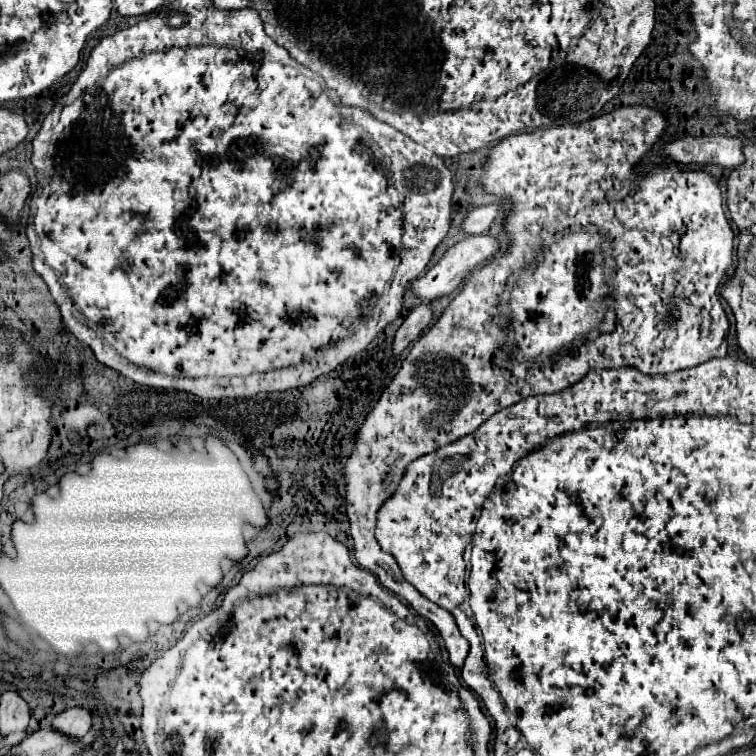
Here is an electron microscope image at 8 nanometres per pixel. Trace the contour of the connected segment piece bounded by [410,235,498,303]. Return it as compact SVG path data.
M488 235L466 237L466 239L462 239L460 243L452 245L452 247L442 255L442 259L440 259L430 271L426 271L426 275L422 275L420 279L416 279L416 281L410 285L410 291L412 291L418 299L422 299L422 301L426 301L426 303L428 303L428 301L434 301L434 299L438 299L438 297L446 297L446 295L454 293L454 291L460 287L460 283L470 275L470 271L472 271L474 267L478 267L486 257L494 255L496 251L498 251L498 241L492 239L492 237L488 237Z

